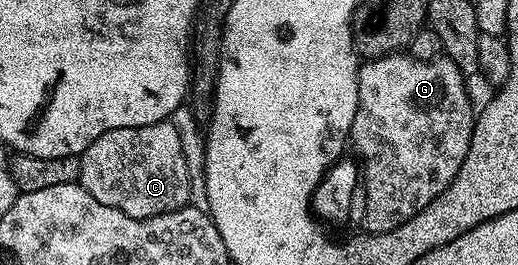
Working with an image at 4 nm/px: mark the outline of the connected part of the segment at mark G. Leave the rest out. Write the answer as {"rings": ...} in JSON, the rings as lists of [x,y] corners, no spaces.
{"rings":[[[387,53],[378,59],[363,62],[358,69],[358,108],[356,117],[352,121],[349,142],[358,150],[357,158],[360,160],[360,179],[367,191],[367,215],[364,224],[365,230],[370,233],[385,233],[404,225],[424,205],[428,205],[456,177],[460,165],[464,165],[464,157],[470,148],[472,133],[474,132],[474,121],[476,118],[476,107],[470,104],[470,95],[466,92],[467,76],[462,74],[461,69],[450,59],[445,57],[431,57],[426,60],[418,60],[409,53]]]}

